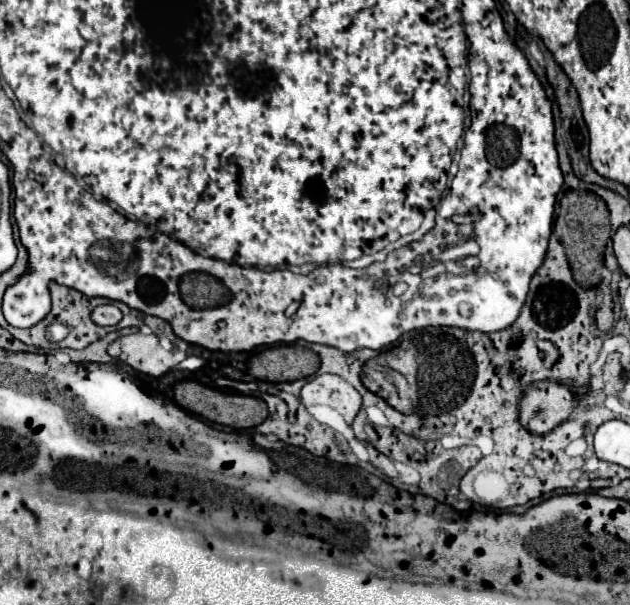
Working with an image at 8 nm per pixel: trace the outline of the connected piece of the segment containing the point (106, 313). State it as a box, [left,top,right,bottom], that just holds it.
[91,305,123,327]

